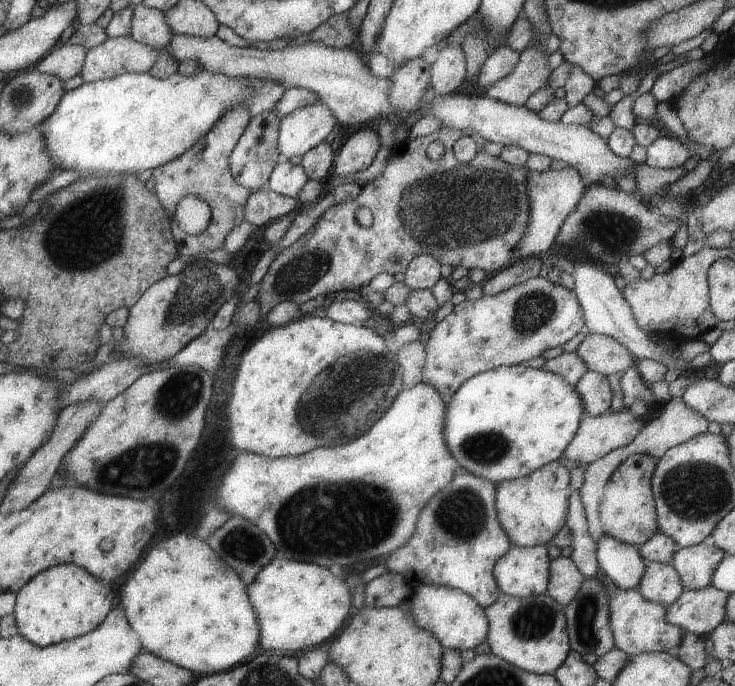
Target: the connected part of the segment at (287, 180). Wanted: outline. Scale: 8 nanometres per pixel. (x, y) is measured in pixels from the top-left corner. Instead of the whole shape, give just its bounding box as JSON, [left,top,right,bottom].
[268,159,309,197]

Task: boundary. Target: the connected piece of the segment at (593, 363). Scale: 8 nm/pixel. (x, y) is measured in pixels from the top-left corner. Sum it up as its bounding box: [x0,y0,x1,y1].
[575,333,636,377]

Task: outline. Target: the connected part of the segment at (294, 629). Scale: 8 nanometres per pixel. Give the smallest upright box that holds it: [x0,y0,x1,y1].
[245,557,353,655]

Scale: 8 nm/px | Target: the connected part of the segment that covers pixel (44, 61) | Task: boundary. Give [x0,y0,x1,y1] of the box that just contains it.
[34,45,87,81]

